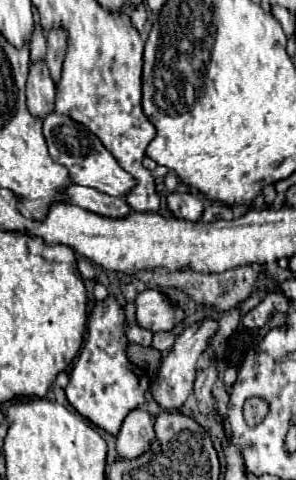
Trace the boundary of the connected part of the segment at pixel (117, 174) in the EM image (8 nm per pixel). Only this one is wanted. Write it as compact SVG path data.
M49 113L47 117L43 117L43 137L47 141L51 159L67 167L69 179L73 183L93 187L107 195L127 195L127 191L135 185L135 179L121 169L117 159L103 147L103 143L71 117L57 113Z

